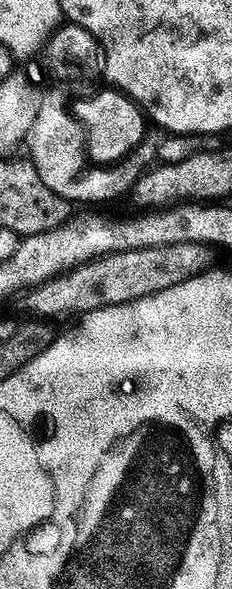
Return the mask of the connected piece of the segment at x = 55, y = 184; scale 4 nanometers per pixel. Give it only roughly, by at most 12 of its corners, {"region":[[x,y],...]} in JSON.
{"region":[[62,88],[43,92],[26,151],[69,203],[127,196],[157,162],[159,130],[94,165]]}

